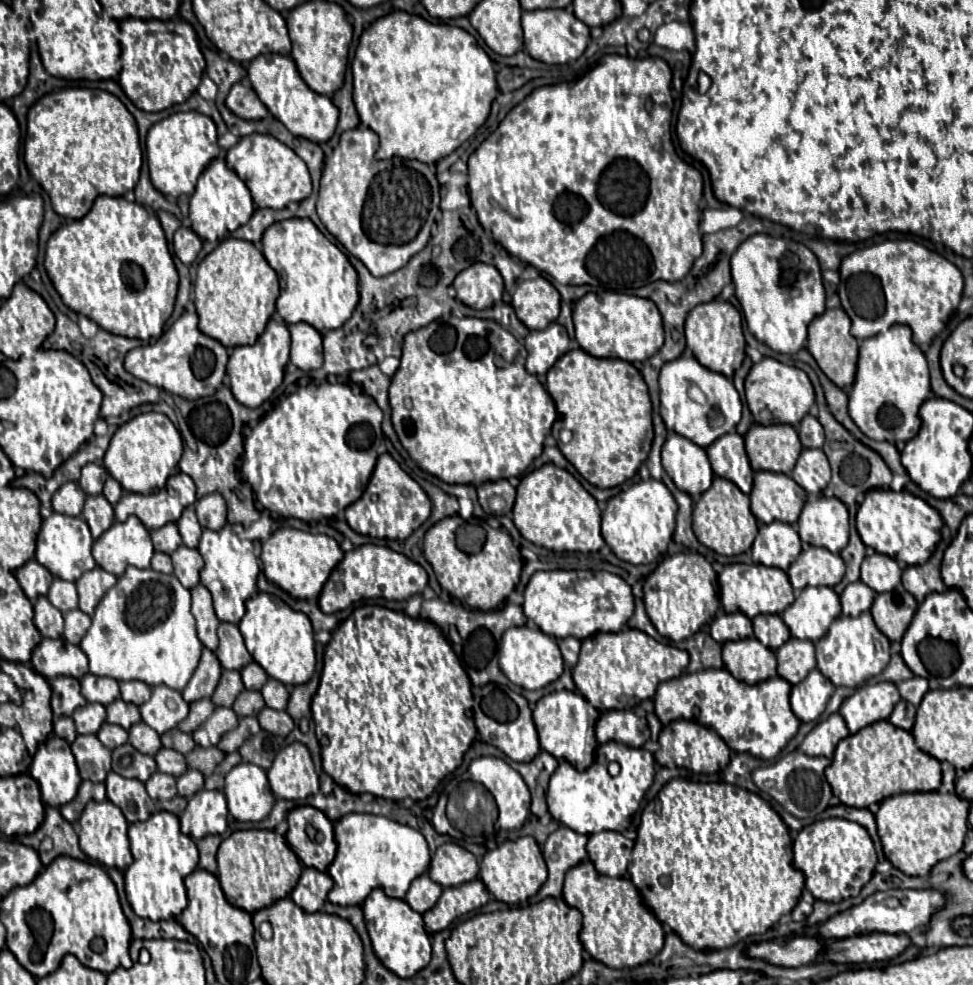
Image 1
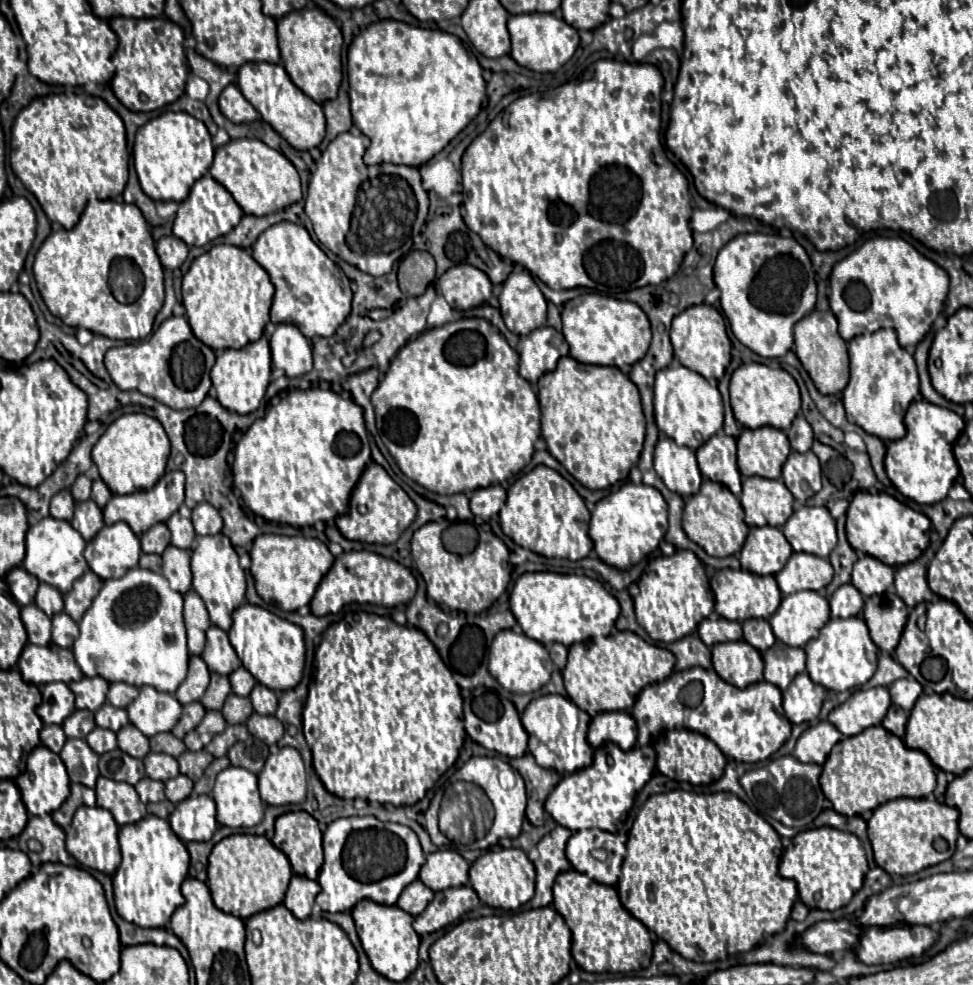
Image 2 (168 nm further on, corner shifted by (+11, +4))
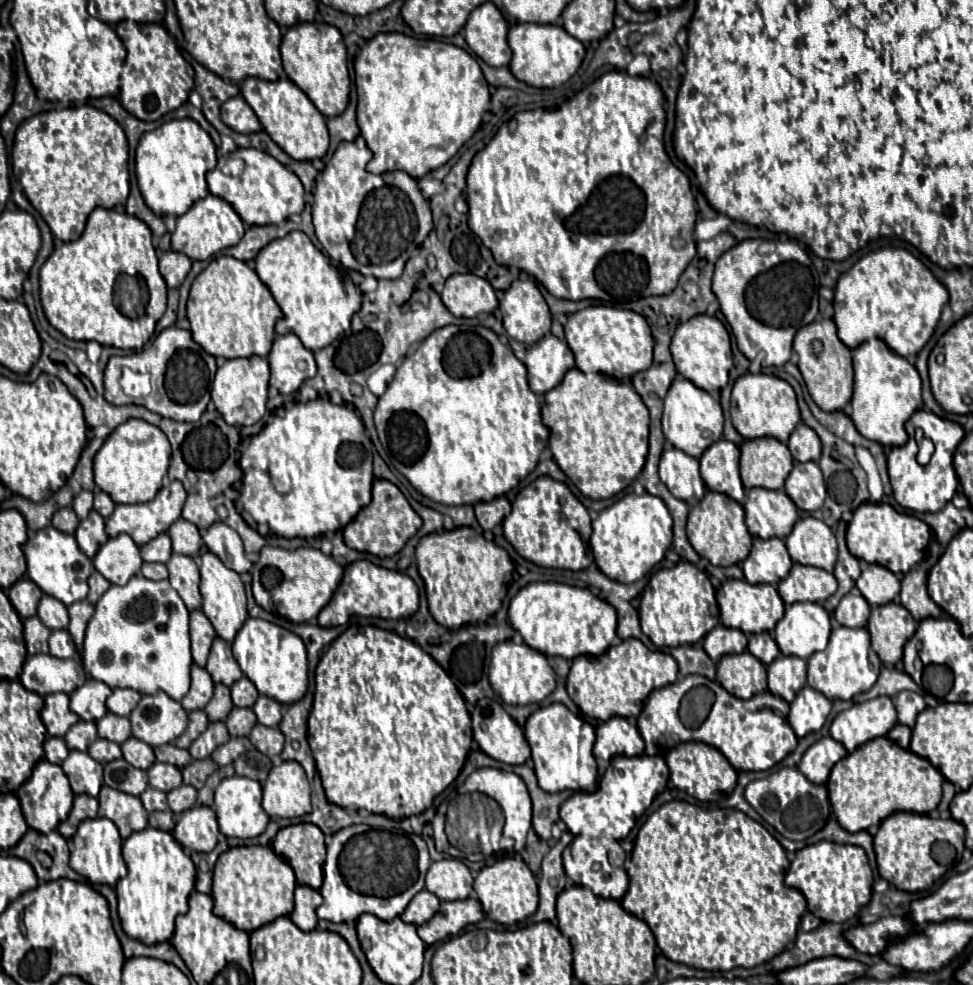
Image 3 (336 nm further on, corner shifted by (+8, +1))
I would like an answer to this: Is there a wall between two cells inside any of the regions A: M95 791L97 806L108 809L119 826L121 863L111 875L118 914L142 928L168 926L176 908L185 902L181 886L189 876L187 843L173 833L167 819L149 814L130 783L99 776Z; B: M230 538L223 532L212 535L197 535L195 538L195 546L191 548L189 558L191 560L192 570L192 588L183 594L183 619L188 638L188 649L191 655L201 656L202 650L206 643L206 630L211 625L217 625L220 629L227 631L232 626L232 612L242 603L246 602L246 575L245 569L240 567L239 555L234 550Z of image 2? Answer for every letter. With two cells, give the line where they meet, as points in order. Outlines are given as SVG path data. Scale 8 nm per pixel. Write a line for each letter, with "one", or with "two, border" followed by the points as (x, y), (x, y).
A: two, border (148, 814), (137, 821), (119, 826)
B: two, border (192, 587), (203, 601), (204, 608), (208, 613), (208, 619), (212, 624)

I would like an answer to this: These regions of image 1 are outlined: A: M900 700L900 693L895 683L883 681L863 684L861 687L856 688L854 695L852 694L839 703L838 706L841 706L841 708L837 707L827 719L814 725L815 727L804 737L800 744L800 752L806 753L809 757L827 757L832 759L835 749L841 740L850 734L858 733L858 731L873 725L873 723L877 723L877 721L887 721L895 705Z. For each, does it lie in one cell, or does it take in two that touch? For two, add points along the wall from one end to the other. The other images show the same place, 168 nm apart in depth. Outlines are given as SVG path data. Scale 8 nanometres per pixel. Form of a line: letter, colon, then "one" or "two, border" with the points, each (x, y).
A: two, border (836, 710), (844, 722), (850, 733)

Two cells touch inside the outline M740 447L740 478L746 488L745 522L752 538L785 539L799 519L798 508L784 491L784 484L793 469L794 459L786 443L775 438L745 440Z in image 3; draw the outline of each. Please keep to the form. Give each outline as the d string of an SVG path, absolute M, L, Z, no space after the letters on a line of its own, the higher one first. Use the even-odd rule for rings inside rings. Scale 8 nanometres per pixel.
M775 438L745 440L740 447L740 478L750 488L784 490L794 459L786 443Z
M750 488L743 505L752 538L785 539L799 519L798 508L784 490Z

